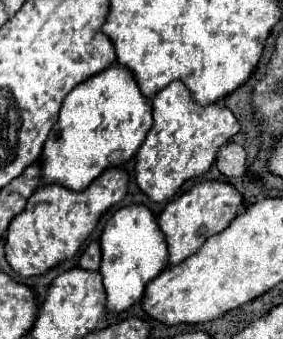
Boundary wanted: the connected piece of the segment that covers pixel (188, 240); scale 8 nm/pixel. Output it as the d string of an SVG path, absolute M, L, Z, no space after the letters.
M200 181L184 195L176 197L158 217L158 225L166 235L170 249L170 265L178 265L186 257L194 255L208 237L224 231L230 221L238 215L244 197L236 191L234 185L222 181Z

